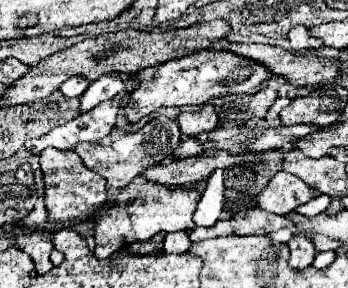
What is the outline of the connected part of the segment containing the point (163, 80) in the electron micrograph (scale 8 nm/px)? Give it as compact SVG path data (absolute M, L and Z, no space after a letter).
M200 49L184 57L176 57L162 65L144 69L138 73L140 85L132 91L126 105L128 121L136 123L140 117L152 113L158 107L172 105L204 105L212 97L224 97L232 93L248 93L272 77L270 69L258 61L246 59L232 51Z

